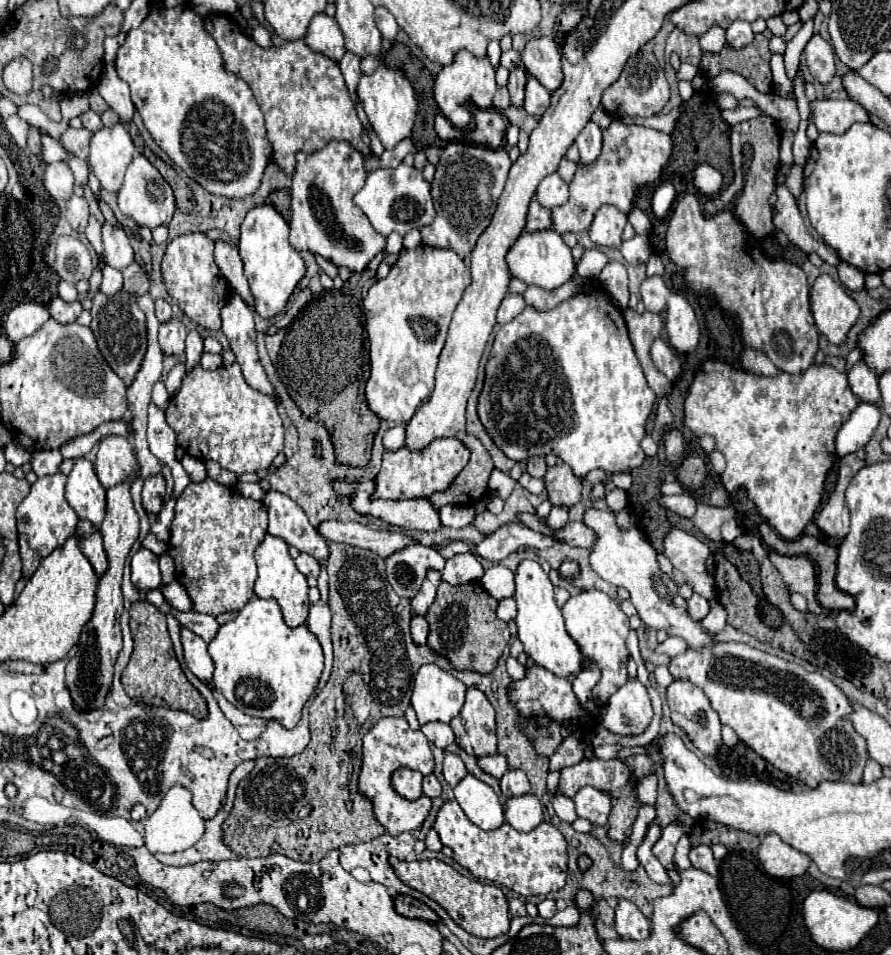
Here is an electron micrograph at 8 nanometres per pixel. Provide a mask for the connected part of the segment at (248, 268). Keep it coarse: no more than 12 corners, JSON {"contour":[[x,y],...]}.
{"contour":[[253,207],[239,255],[263,319],[277,315],[305,275],[289,225]]}

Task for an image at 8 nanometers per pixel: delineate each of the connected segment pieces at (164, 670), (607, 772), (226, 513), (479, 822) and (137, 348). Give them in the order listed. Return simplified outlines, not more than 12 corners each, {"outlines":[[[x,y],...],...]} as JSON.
{"outlines":[[[135,601],[127,695],[203,719],[207,703],[181,671],[165,615]],[[583,759],[561,769],[557,793],[613,793],[609,837],[625,839],[639,811],[631,767]],[[207,477],[176,502],[167,553],[193,611],[253,597],[263,501]],[[467,775],[455,799],[485,831],[505,823],[497,793]],[[97,291],[91,331],[129,387],[141,367],[145,313],[127,291]]]}

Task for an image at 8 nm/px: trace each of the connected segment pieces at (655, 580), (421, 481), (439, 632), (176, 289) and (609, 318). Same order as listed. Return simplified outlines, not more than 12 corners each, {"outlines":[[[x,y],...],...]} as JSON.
{"outlines":[[[585,509],[591,569],[625,587],[641,621],[713,643],[687,615],[657,553],[613,511]],[[457,437],[385,451],[375,497],[429,499],[469,463]],[[439,583],[429,649],[457,671],[491,673],[509,643],[493,601]],[[205,233],[167,245],[161,271],[179,309],[219,331],[231,289]],[[621,309],[501,325],[479,417],[509,459],[643,463],[656,398]]]}

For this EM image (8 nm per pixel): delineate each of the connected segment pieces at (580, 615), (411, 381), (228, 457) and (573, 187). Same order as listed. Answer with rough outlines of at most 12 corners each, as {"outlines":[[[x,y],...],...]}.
{"outlines":[[[599,589],[563,605],[567,633],[601,665],[605,703],[627,681],[629,617]],[[401,249],[363,301],[365,399],[407,423],[429,399],[469,283],[457,253]],[[237,363],[185,375],[177,445],[235,475],[283,451],[277,403]],[[615,119],[577,165],[557,233],[587,231],[603,205],[629,213],[661,177],[671,135]]]}

